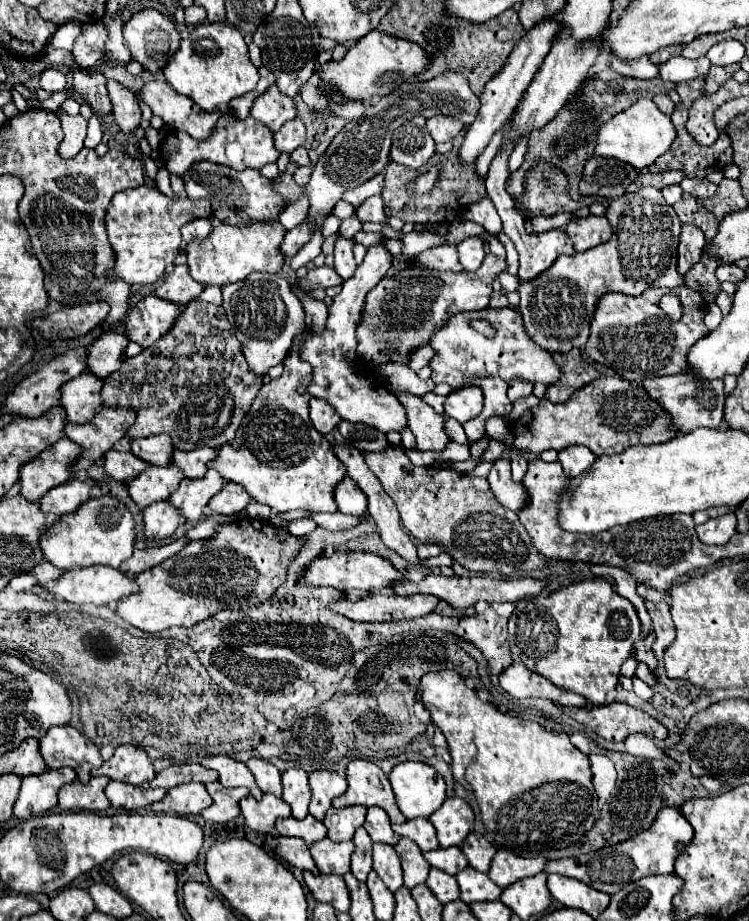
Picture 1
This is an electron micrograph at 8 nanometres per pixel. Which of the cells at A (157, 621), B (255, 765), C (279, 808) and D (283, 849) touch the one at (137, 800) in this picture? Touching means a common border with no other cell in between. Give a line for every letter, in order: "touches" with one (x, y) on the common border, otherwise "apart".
A: apart
B: apart
C: apart
D: apart

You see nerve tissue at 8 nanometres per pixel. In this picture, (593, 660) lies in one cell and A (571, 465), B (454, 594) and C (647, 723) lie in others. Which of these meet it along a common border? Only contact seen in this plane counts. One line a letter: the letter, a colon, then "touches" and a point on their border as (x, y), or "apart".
A: apart
B: touches (529, 595)
C: touches (596, 705)

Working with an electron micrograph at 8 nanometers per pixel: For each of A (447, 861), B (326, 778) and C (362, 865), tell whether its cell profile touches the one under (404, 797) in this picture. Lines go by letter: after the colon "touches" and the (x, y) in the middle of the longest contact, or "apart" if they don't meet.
A: apart
B: apart
C: apart

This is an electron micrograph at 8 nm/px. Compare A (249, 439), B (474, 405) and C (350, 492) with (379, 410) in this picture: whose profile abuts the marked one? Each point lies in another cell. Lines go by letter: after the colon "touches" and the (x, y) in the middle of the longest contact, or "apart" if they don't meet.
A: touches (310, 369)
B: apart
C: apart

